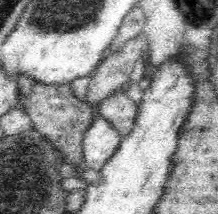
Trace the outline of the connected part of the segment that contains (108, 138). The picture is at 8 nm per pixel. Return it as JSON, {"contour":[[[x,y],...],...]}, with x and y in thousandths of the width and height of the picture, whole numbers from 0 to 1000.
{"contour":[[[440,542],[376,668],[394,794],[454,799],[537,706],[555,645],[518,589]]]}

